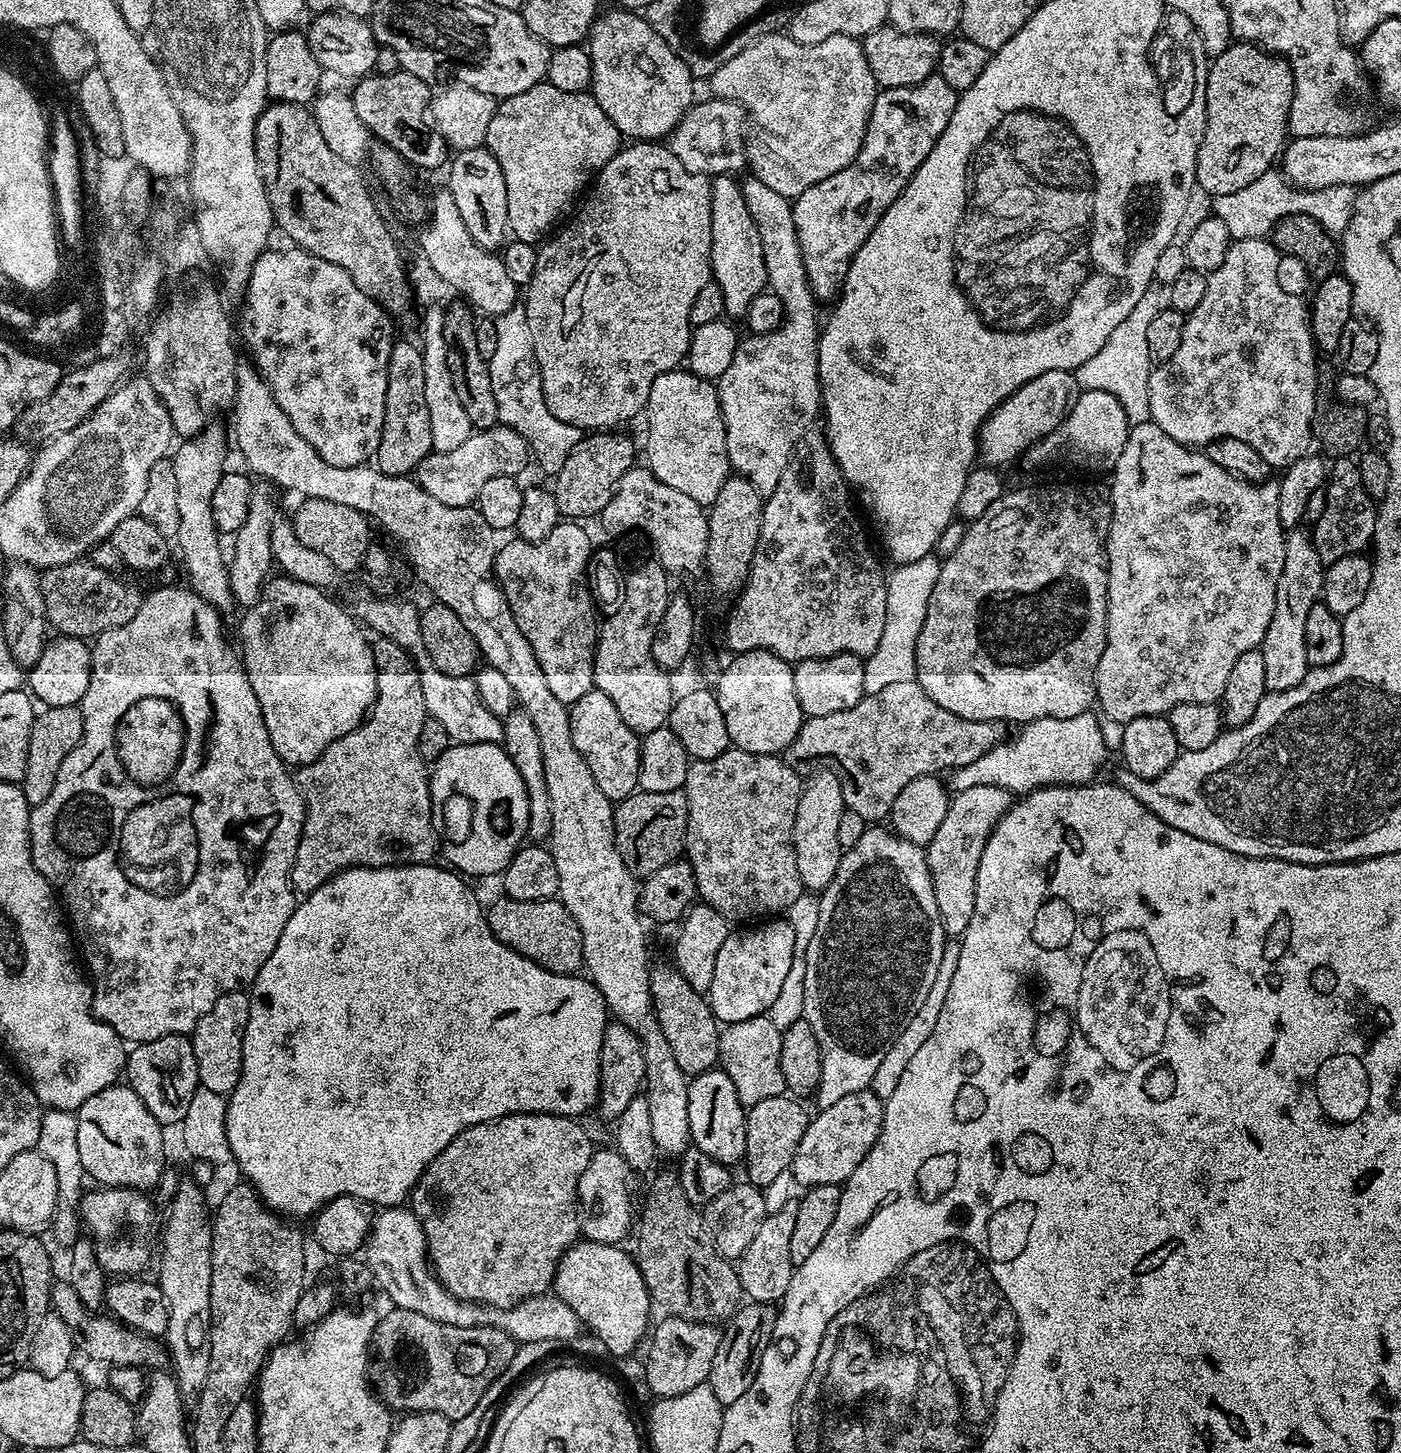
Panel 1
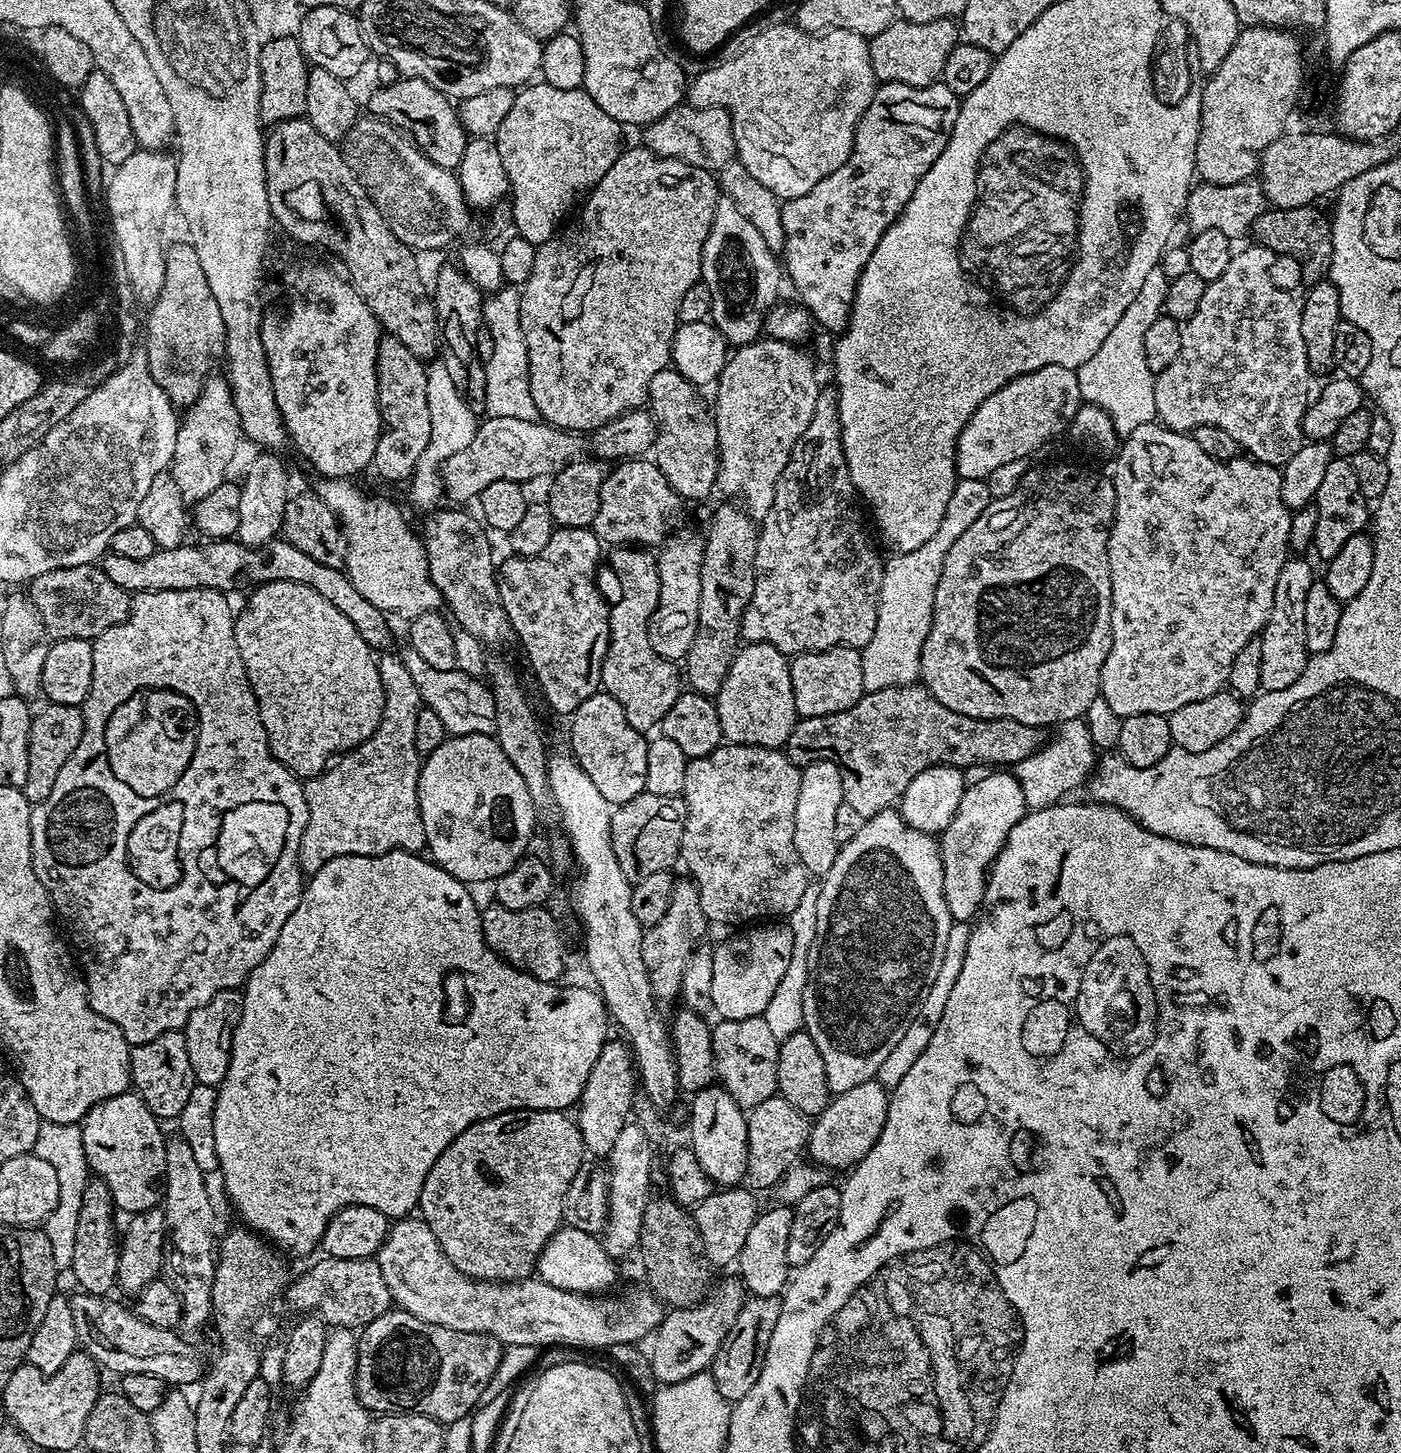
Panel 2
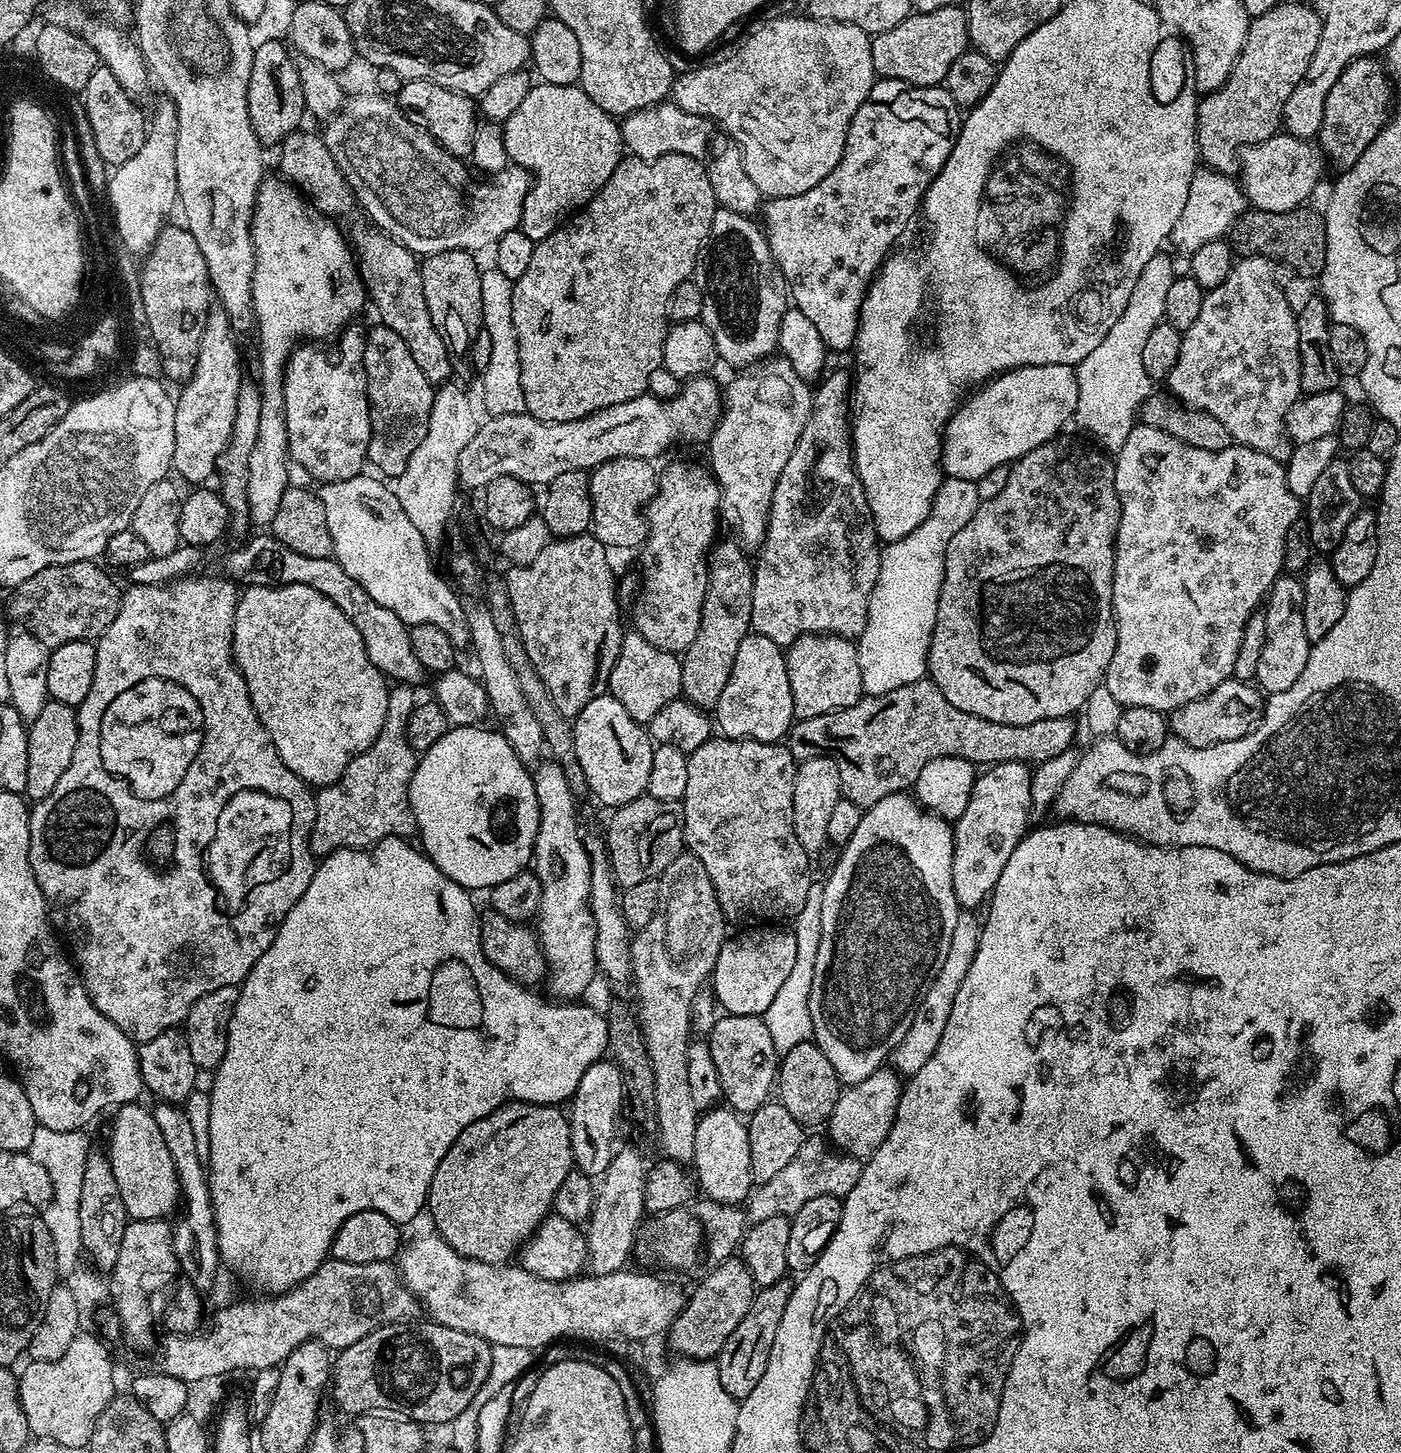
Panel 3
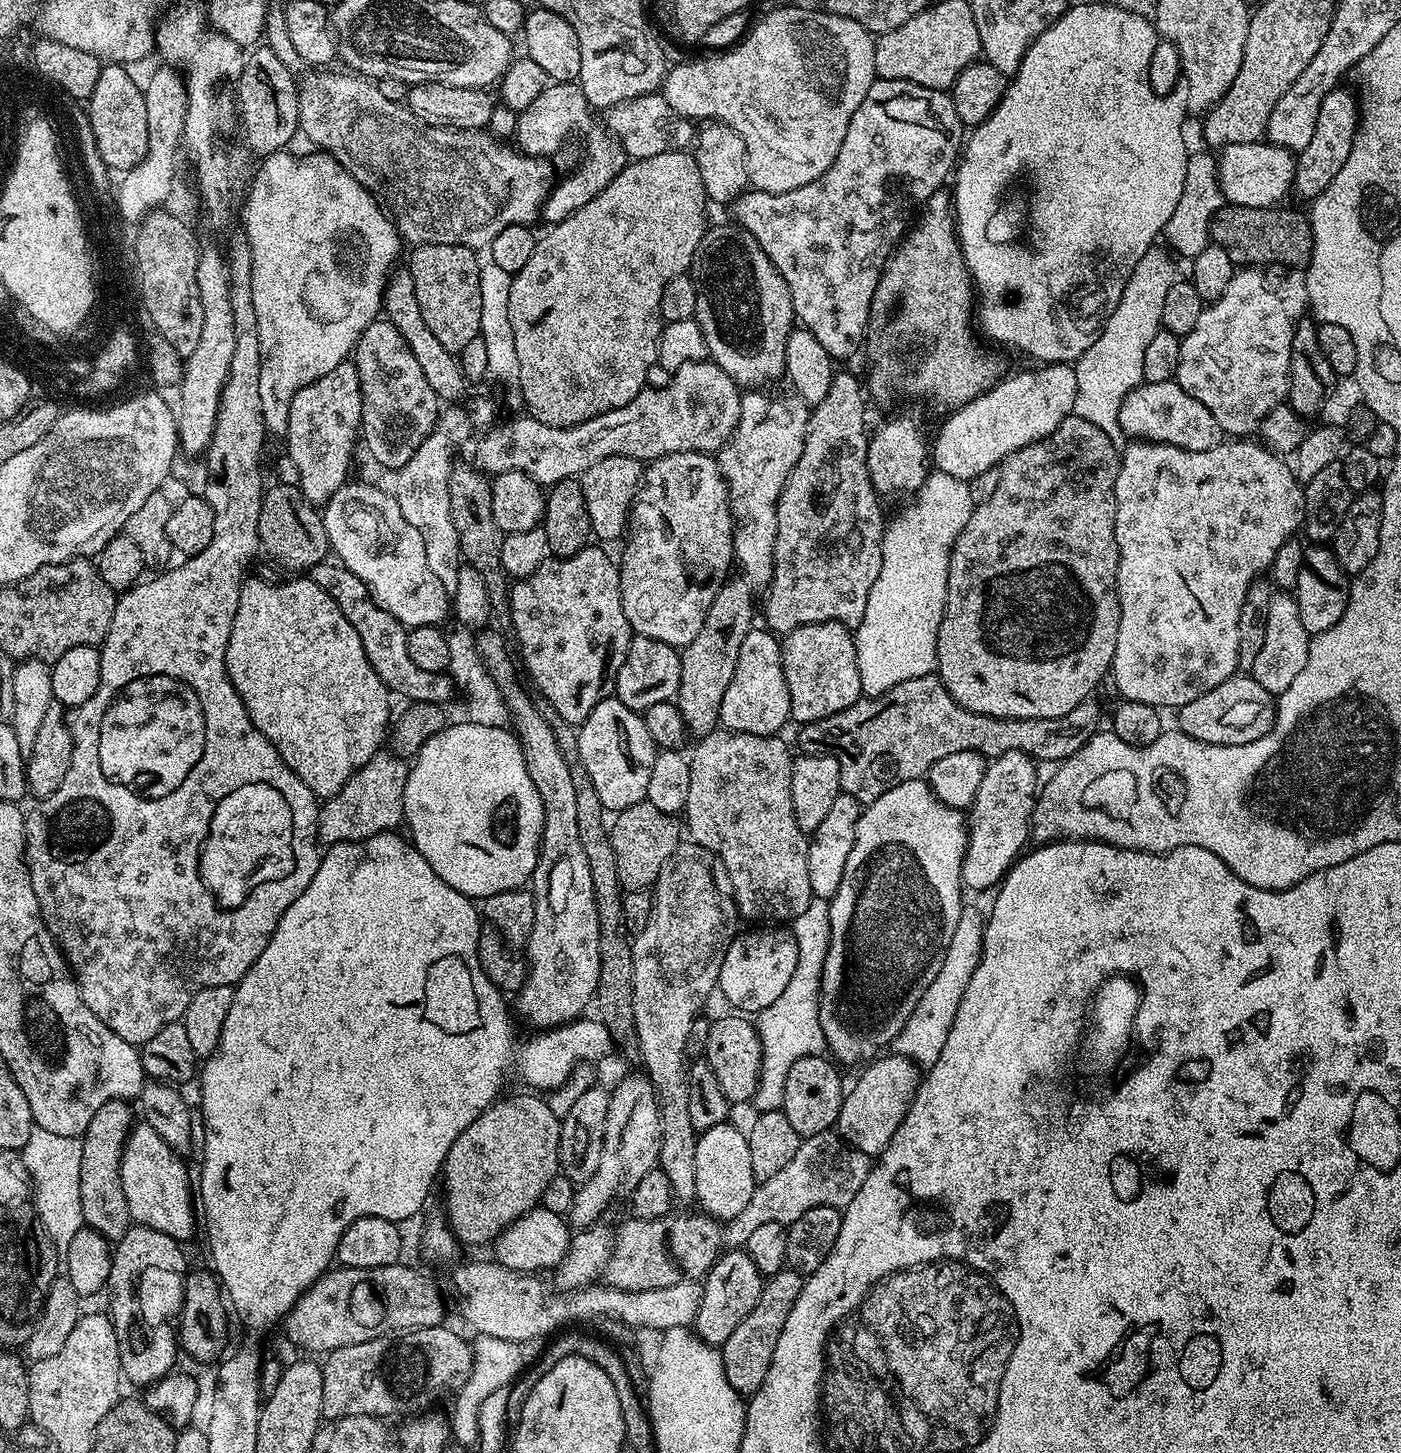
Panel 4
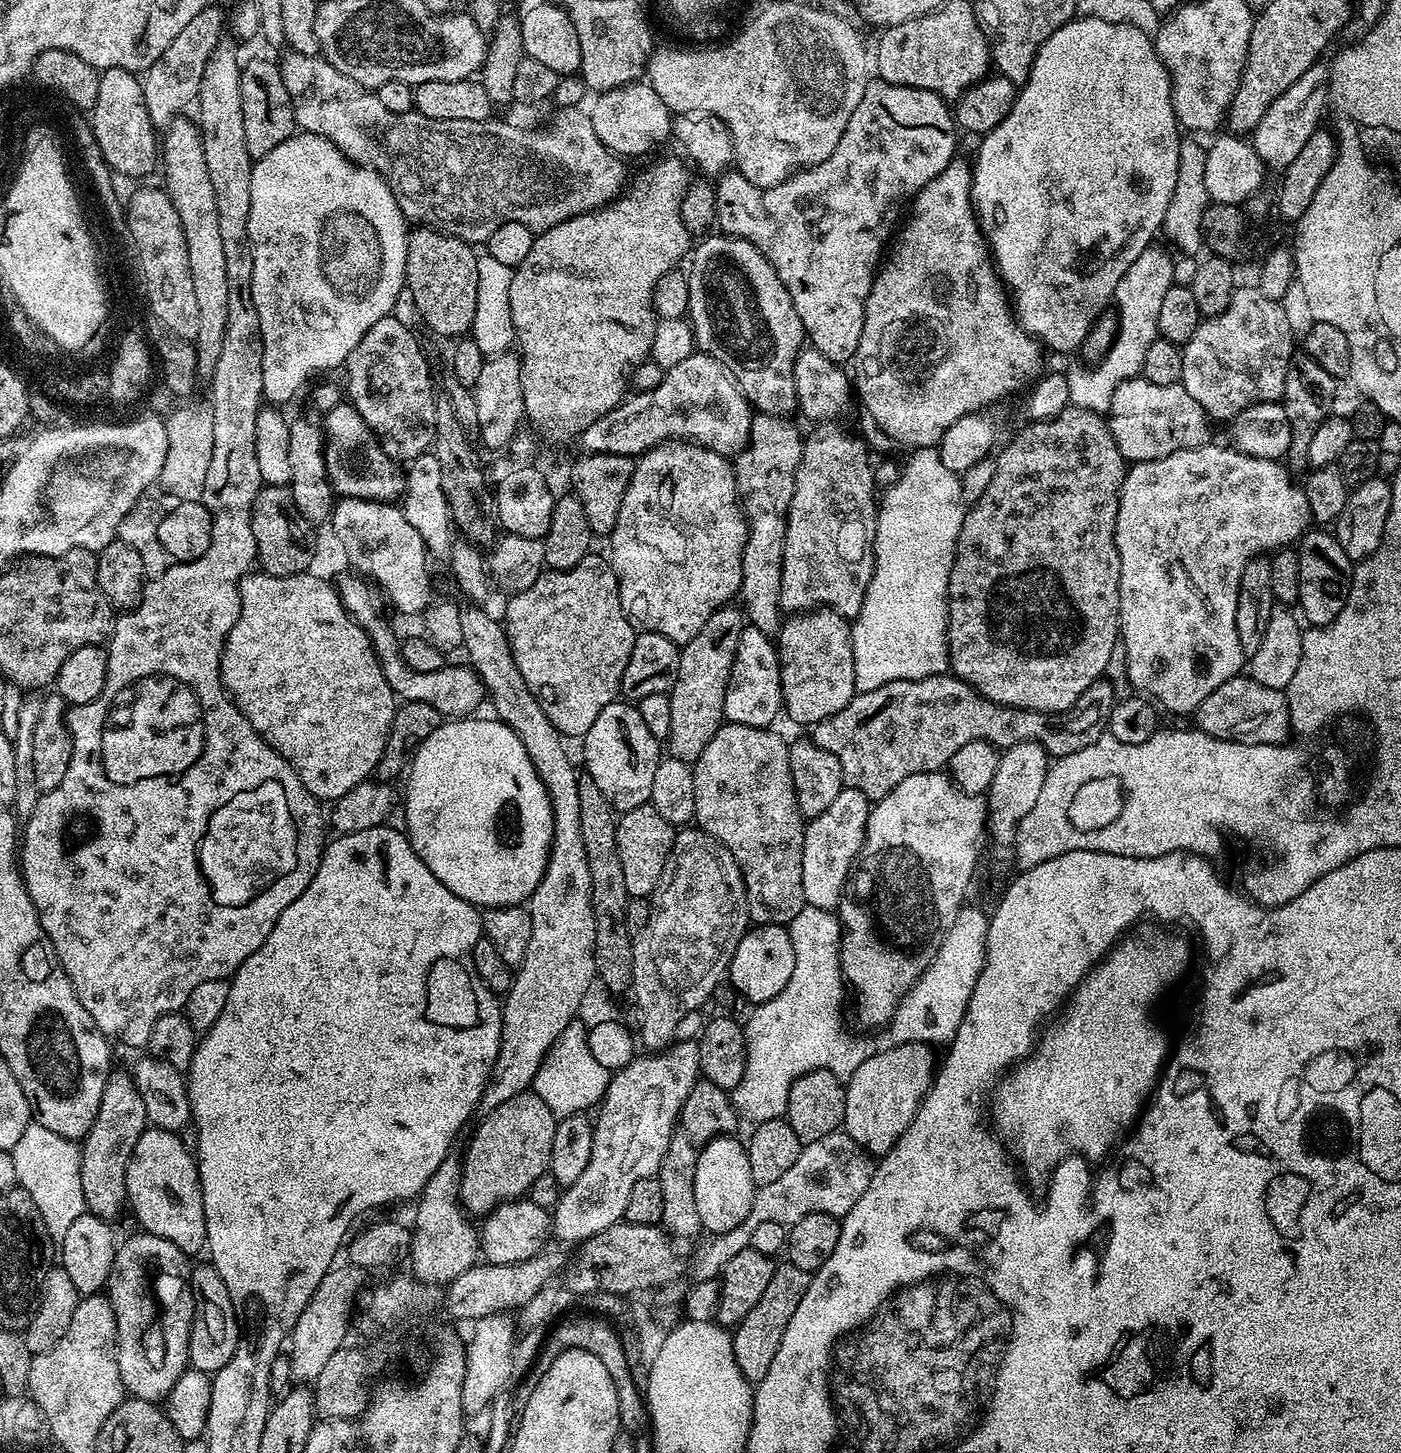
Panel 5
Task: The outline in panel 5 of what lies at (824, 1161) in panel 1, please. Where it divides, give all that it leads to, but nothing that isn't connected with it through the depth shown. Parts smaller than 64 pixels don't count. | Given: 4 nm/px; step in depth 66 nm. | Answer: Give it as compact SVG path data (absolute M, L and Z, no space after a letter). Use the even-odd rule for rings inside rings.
M892 1044L885 1052L873 1051L854 1070L844 1089L846 1110L842 1128L857 1147L879 1158L907 1130L938 1067L938 1056L932 1052L935 1051L927 1044Z

